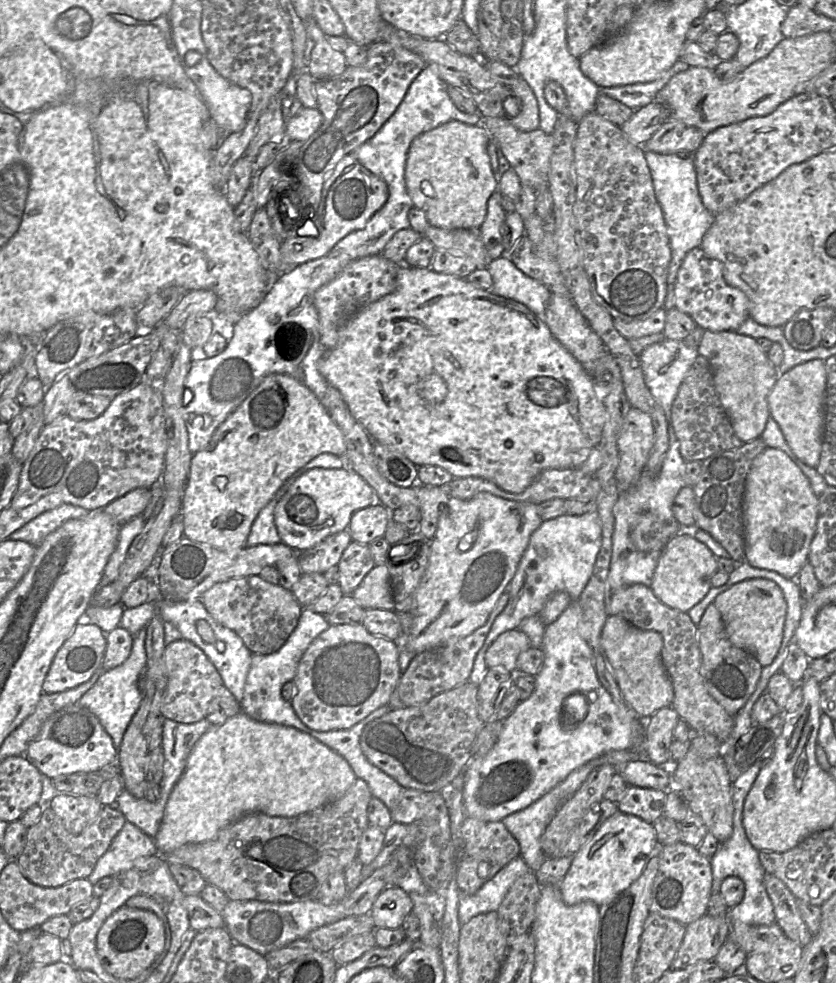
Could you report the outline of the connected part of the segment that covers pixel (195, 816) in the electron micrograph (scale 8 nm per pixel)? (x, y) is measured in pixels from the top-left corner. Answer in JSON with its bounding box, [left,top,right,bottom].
[154,711,356,853]

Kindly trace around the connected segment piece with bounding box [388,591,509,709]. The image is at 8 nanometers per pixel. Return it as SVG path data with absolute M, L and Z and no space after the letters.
M508 591L497 600L487 622L468 636L452 639L438 647L414 654L408 668L401 674L389 705L390 709L417 706L428 702L433 697L449 691L469 681L477 653L483 646L491 626L509 601Z

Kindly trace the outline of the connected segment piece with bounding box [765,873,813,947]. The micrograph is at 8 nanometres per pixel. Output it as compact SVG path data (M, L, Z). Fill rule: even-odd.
M765 873L765 886L773 904L776 923L785 936L801 947L809 944L813 935L801 917L797 899L792 892L783 881L768 873Z

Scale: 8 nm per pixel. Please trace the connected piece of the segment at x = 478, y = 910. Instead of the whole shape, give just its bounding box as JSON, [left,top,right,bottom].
[458,856,529,925]

